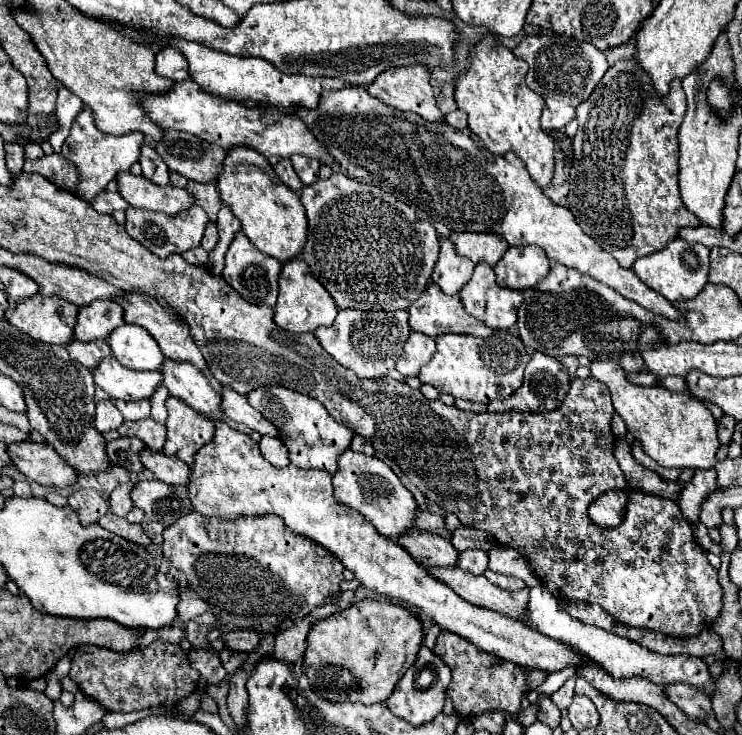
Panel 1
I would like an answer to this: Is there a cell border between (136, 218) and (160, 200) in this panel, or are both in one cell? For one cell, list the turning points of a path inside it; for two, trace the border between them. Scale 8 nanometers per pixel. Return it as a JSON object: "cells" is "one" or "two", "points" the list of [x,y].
{"cells":"two","points":[[130,206],[137,209],[146,209],[147,211],[156,211],[157,213],[173,217],[173,215],[178,215],[196,204]]}

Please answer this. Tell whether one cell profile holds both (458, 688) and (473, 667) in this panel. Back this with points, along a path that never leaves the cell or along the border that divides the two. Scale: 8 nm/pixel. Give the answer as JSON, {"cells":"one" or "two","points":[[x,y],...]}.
{"cells":"one","points":[[468,678]]}

